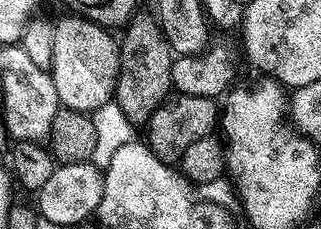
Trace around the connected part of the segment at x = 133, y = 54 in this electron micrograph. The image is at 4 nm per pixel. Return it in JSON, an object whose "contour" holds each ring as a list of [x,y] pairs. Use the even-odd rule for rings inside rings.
{"contour":[[[152,17],[149,18],[141,19],[137,26],[130,25],[125,39],[122,37],[119,42],[121,67],[117,77],[115,101],[119,108],[123,108],[123,116],[137,128],[148,123],[149,117],[161,107],[166,98],[170,97],[173,90],[171,64],[175,55],[169,49],[169,41],[161,35],[160,25]]]}

